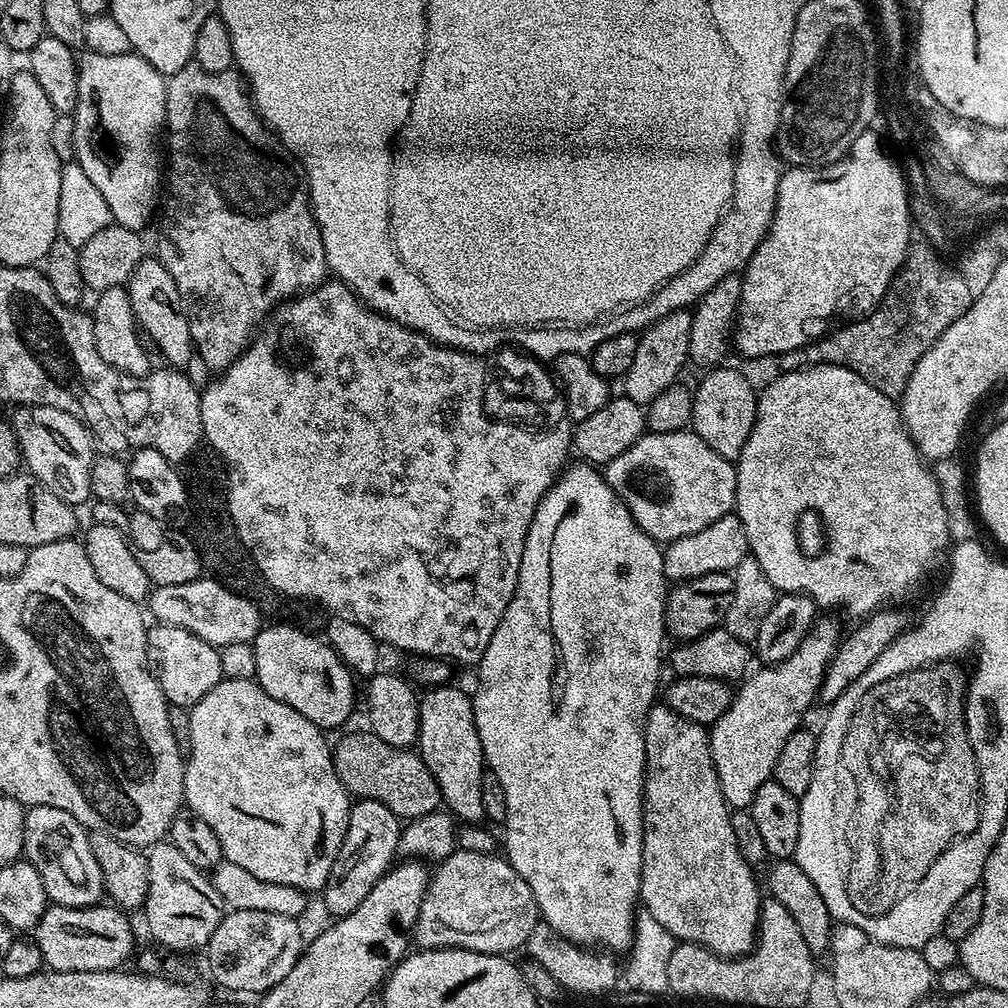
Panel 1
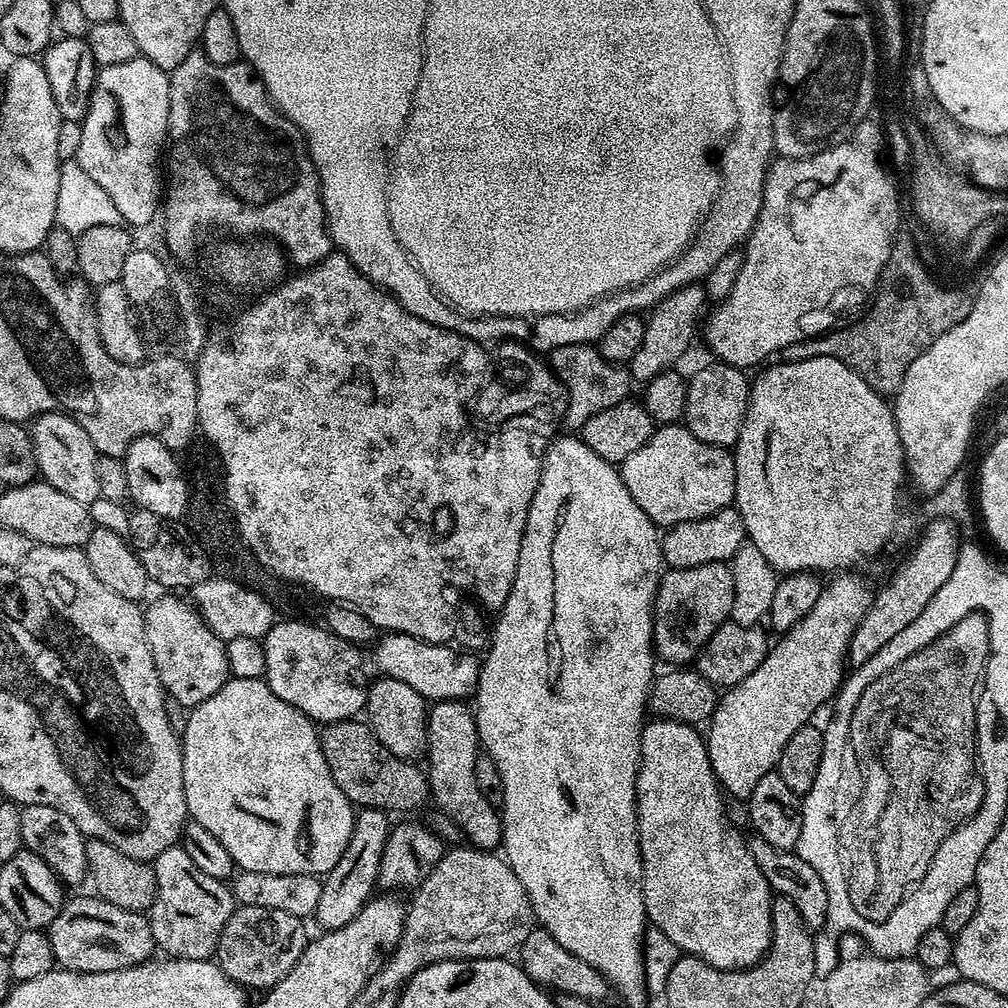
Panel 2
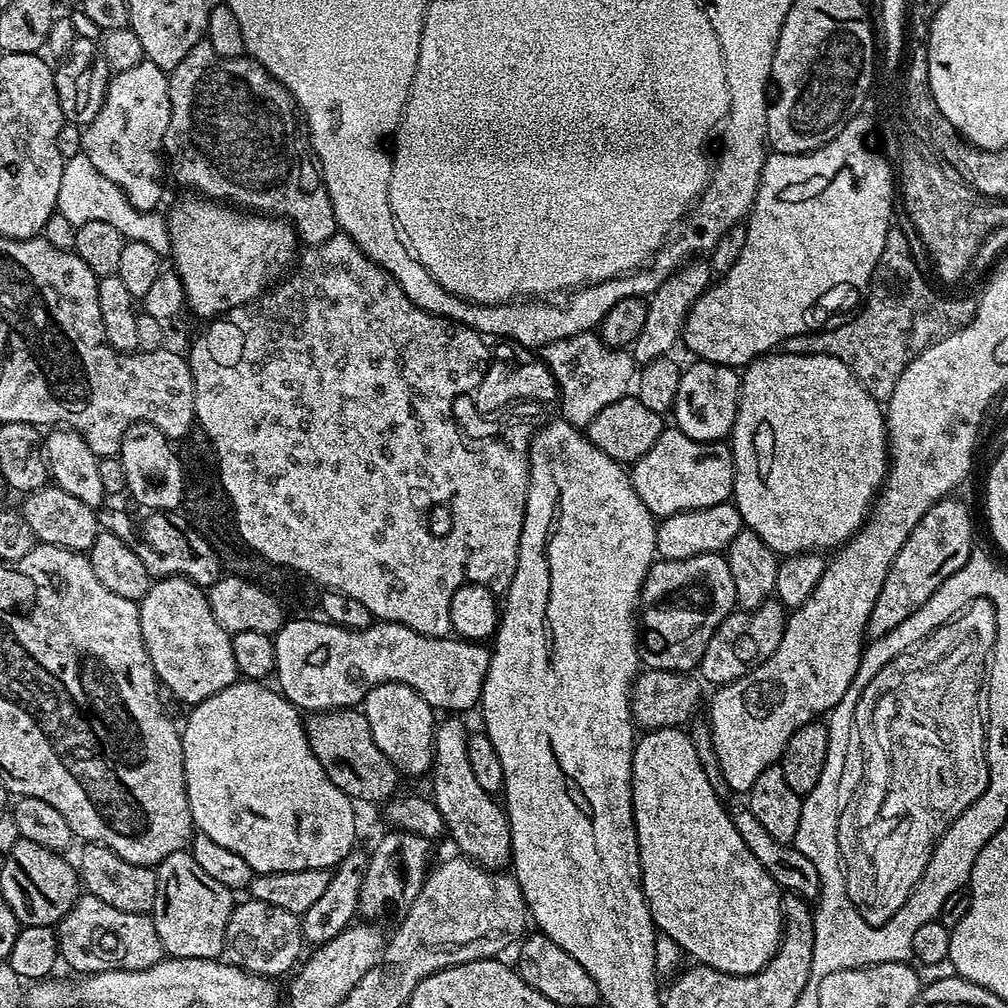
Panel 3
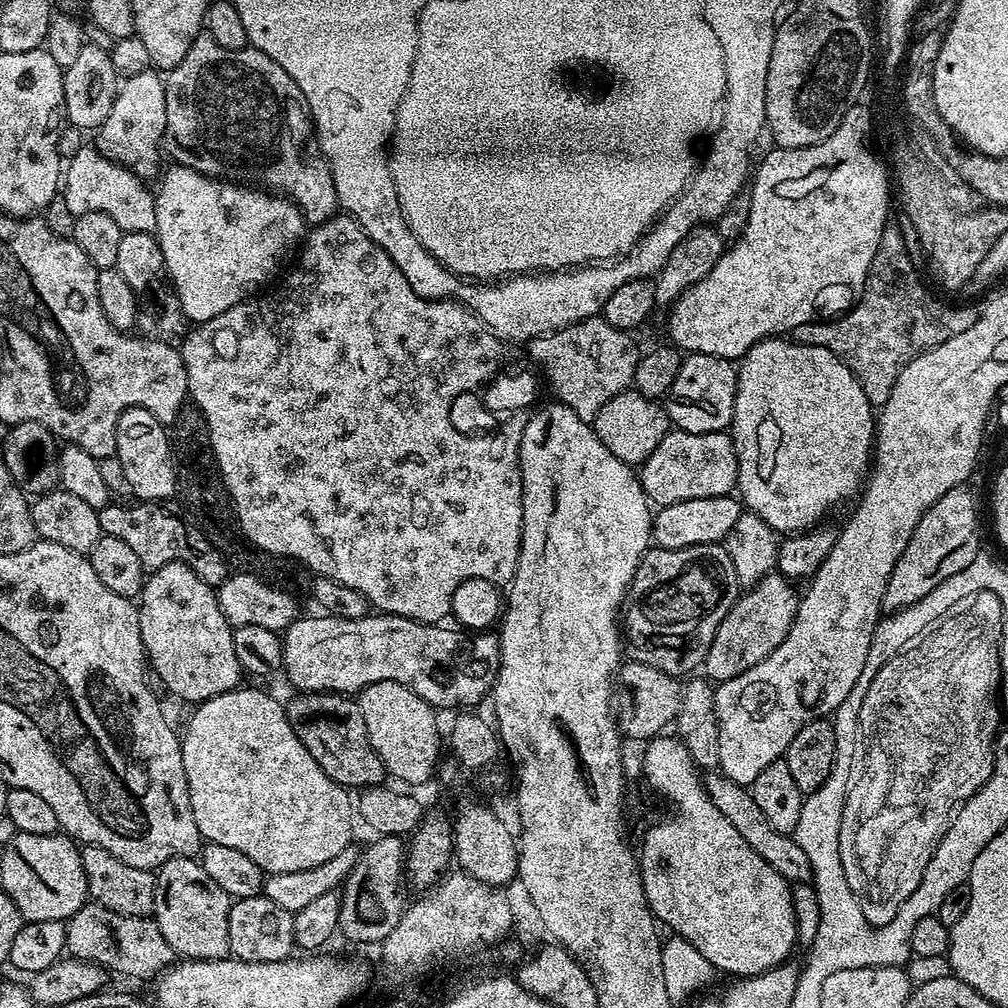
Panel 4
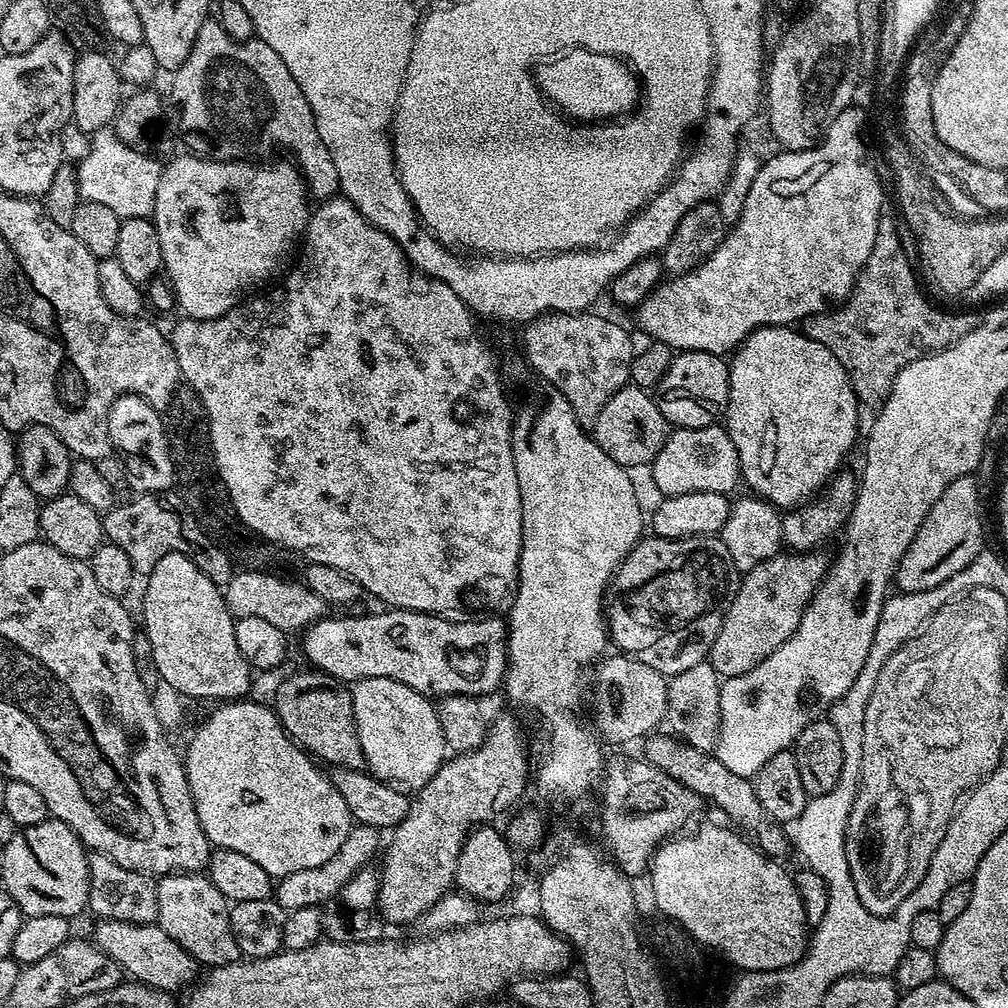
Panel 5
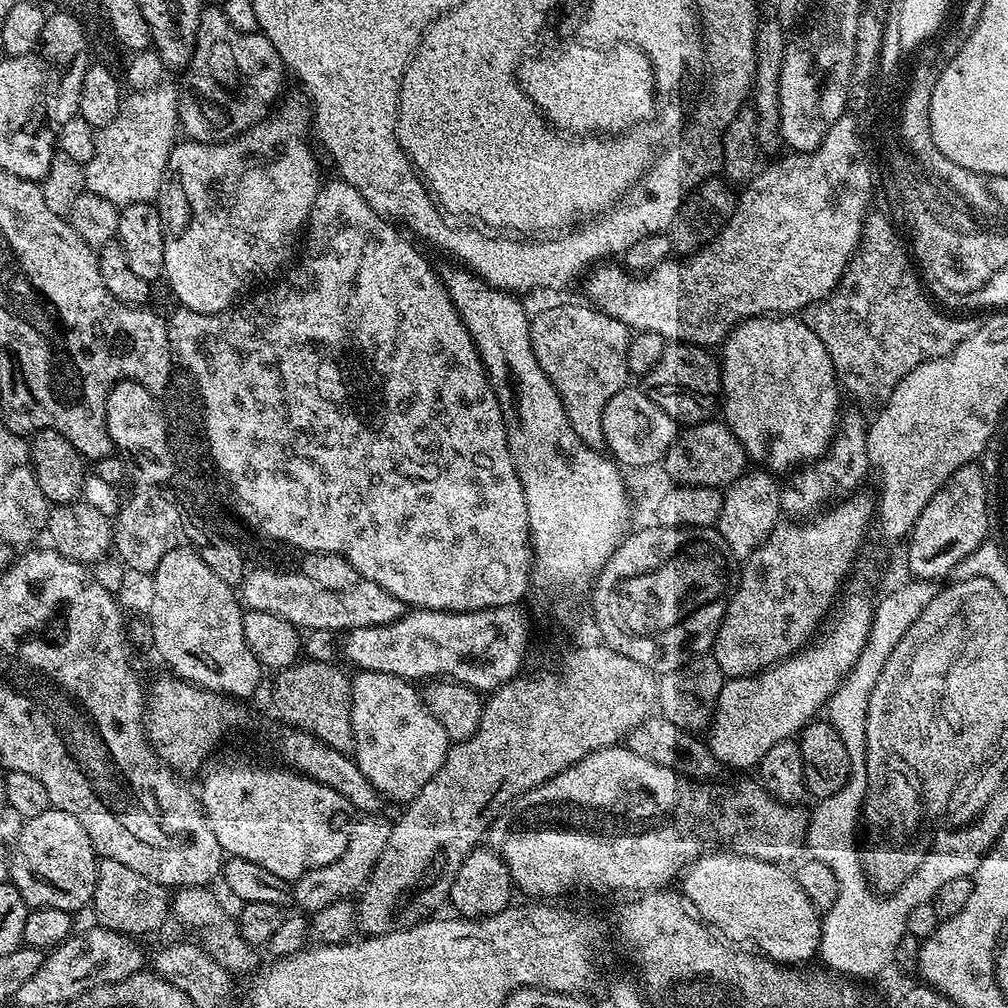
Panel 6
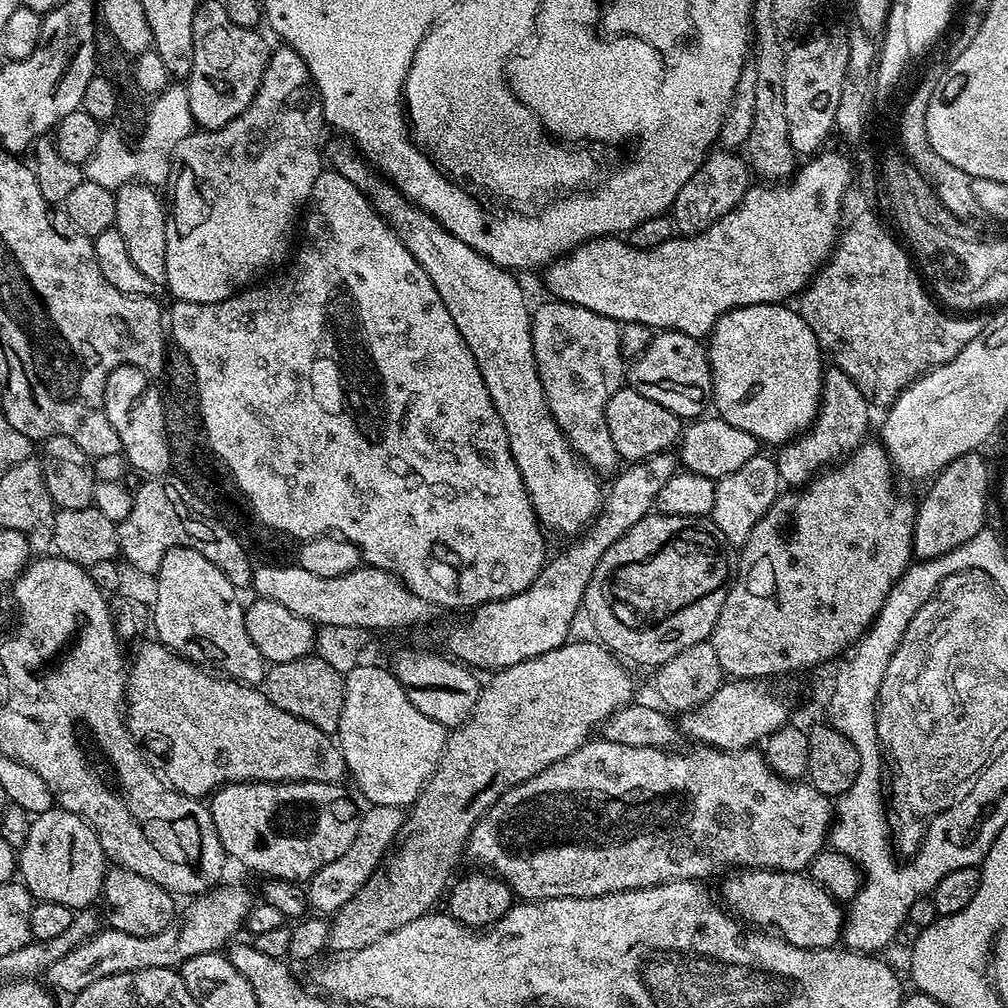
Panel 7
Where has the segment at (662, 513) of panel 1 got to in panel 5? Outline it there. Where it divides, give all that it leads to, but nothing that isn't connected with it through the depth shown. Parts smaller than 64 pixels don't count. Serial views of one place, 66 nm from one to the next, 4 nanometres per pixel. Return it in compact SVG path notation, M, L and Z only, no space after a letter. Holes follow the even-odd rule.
M719 423L701 428L676 428L669 431L662 450L650 465L652 480L661 497L694 494L698 490L732 494L736 483L741 483L738 450L730 438L727 427Z

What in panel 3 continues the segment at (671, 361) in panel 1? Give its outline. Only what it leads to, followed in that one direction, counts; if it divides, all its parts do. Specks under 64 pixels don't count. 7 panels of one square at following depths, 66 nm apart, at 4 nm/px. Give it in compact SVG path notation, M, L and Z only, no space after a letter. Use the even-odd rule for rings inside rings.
M692 258L680 265L675 274L658 290L654 290L647 297L648 309L646 310L646 323L642 326L642 334L638 334L635 344L630 351L636 359L637 365L649 364L651 360L657 360L660 356L667 356L673 350L675 344L681 343L684 335L684 323L698 298L713 283L714 273L711 263L704 258Z

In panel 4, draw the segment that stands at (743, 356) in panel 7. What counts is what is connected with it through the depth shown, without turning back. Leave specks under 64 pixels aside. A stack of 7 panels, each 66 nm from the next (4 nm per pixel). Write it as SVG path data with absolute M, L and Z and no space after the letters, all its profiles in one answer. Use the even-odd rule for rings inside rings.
M791 338L759 340L739 361L736 374L734 414L732 415L730 425L732 445L736 447L736 461L738 462L736 488L738 489L738 496L742 501L743 507L747 511L753 512L758 518L762 518L762 522L766 522L766 526L770 526L778 534L795 534L817 527L818 522L823 521L827 517L824 515L831 508L838 507L843 500L850 499L849 501L851 501L861 491L862 485L865 483L870 471L872 457L874 455L876 421L877 417L874 415L874 405L866 398L866 394L862 390L858 378L854 378L854 374L850 369L830 350L826 350L822 346L799 344L797 340Z

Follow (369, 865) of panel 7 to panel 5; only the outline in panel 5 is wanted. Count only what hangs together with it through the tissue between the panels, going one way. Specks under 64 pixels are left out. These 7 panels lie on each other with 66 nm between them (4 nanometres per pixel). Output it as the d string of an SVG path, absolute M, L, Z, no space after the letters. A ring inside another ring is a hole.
M356 824L350 830L350 834L346 834L346 842L342 842L338 854L334 854L330 862L322 862L322 866L310 866L310 870L294 870L294 874L279 877L274 888L274 899L288 912L303 908L320 908L327 900L327 904L335 901L346 884L354 878L354 874L358 874L373 863L376 851L378 856L382 848L380 836L382 836L381 829Z

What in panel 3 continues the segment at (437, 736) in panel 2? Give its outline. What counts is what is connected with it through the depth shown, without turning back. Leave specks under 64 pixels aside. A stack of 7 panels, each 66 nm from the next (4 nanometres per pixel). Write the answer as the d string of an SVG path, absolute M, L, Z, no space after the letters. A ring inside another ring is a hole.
M452 714L437 723L432 743L430 798L442 814L447 835L452 835L453 842L460 847L457 848L459 855L468 857L482 868L500 870L512 859L508 813L501 801L493 793L482 790L481 784L474 779L470 754L466 754L470 732L464 729L460 720L463 719L459 715Z

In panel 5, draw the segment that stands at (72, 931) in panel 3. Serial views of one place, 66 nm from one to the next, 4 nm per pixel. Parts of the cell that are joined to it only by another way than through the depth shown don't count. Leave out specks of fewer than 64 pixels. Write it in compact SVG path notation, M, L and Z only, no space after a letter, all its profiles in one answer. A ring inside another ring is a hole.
M100 920L97 925L95 944L106 954L110 954L110 958L114 958L135 983L144 984L148 988L157 988L159 992L176 994L179 988L187 989L197 979L196 959L182 946L178 946L178 942L174 942L174 938L170 938L166 930L160 928L159 923L135 924Z

